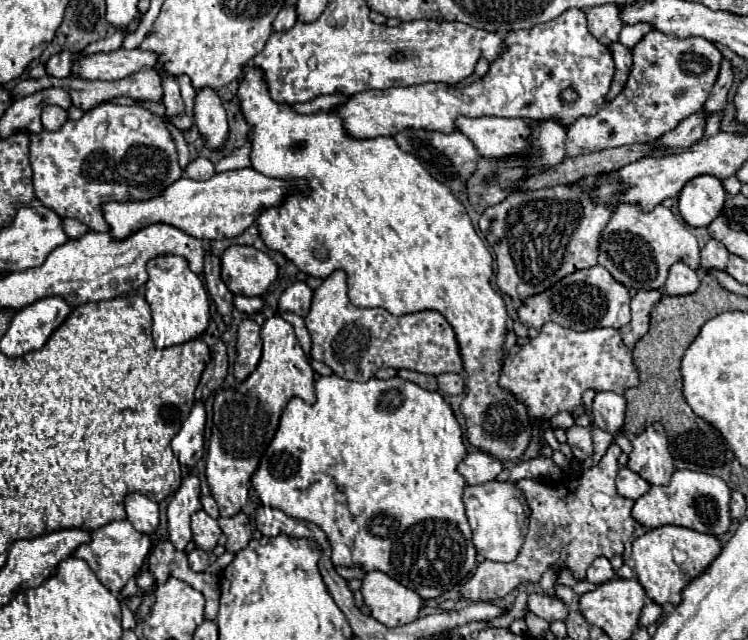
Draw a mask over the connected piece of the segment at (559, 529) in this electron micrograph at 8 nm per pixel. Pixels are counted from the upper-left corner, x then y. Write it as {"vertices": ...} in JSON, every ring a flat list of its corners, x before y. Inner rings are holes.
{"vertices":[[610,445,606,455,598,465,584,469,584,473,570,480,566,489,560,485,544,485,534,479,520,479,516,489,520,489,530,507,530,527,524,539,524,545,518,557,510,563,498,561,482,561,476,569,466,577,460,585,460,597,466,601,496,601,502,599,512,589,538,583,540,577,552,567,554,571,568,569,572,571,576,581,586,579,586,569,594,561,594,557,614,557,624,551,624,545,632,539,634,517,632,517,632,499,620,497,616,493,616,475,618,475,618,455,622,449,618,445]]}

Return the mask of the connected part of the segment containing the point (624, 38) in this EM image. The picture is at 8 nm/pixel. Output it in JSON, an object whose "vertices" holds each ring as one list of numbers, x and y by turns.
{"vertices":[[624,25,622,31,620,31,618,41,620,41,622,45,626,45,626,47,632,49,648,31,652,31,650,25]]}

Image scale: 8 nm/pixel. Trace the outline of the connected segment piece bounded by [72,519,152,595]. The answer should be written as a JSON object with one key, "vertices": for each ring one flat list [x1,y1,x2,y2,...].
{"vertices":[[112,521,108,525,102,525,94,531,90,531,90,541,80,545,72,555,78,559,84,559,90,569,96,573,96,577,102,581,104,587,108,587,114,595,120,593,120,589,126,585,126,581,140,569,144,557,150,549,150,537,144,533,138,533,130,521]]}

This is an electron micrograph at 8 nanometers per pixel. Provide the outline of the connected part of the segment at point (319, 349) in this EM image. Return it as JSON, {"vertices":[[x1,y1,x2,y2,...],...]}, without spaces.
{"vertices":[[334,271,314,291,312,307,304,321,312,337,310,357,324,361,338,377,350,381,368,381,382,367,410,369,426,375,464,373,456,335,438,311,394,317,386,309,360,309,346,295,344,271]]}

